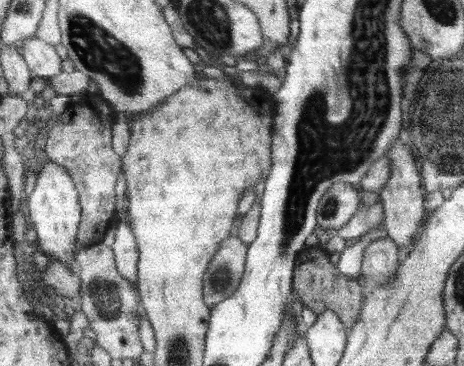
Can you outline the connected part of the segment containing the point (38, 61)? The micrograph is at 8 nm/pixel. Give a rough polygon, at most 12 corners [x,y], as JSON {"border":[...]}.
{"border":[[29,38],[21,49],[38,79],[63,72],[61,57],[49,42]]}

